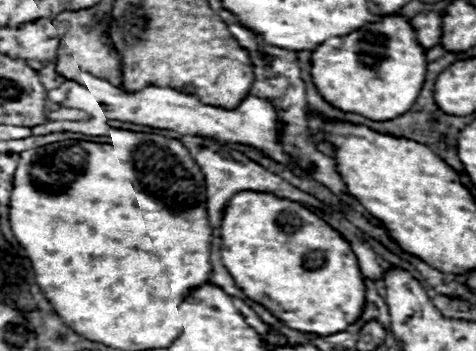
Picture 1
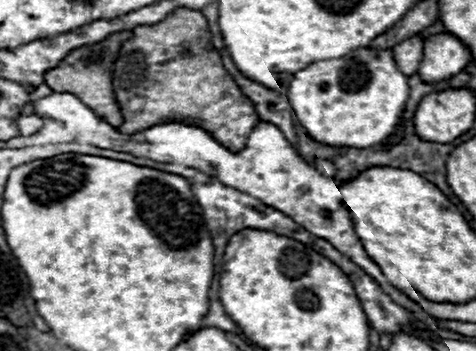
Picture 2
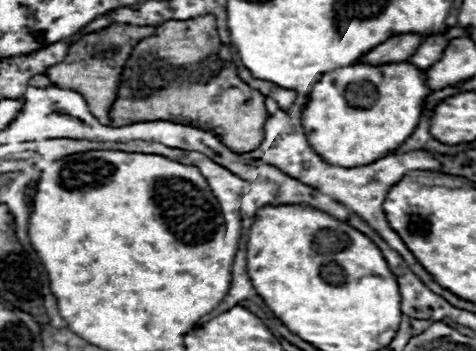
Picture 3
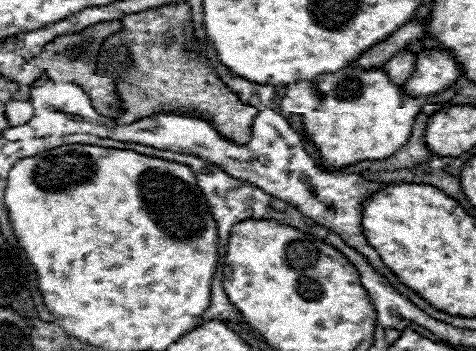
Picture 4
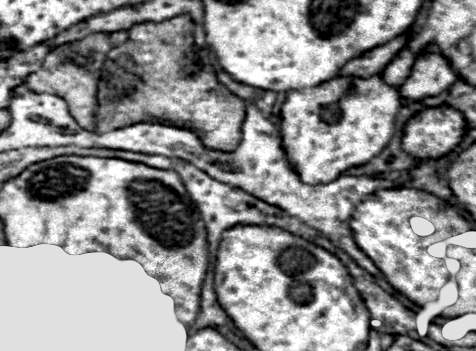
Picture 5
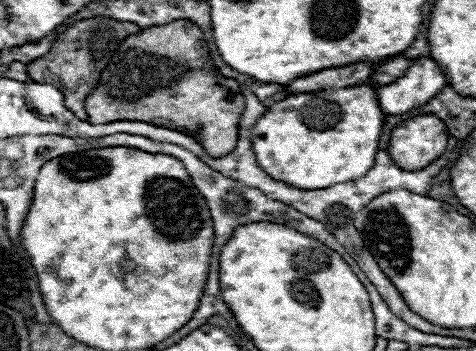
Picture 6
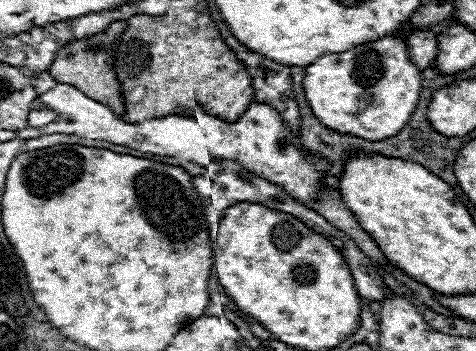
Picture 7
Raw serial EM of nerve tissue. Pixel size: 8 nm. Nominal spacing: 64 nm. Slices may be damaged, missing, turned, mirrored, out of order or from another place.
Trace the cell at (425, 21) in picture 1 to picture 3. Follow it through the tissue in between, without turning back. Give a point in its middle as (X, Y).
(431, 52)

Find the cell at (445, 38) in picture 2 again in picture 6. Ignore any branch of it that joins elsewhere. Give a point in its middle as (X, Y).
(425, 79)

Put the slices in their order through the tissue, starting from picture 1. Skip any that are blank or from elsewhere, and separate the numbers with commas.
1, 7, 2, 4, 5, 3, 6

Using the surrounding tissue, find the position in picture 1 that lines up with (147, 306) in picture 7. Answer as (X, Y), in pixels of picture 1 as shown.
(158, 299)

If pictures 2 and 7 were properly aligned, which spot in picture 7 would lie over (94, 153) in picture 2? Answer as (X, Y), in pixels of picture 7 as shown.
(95, 145)

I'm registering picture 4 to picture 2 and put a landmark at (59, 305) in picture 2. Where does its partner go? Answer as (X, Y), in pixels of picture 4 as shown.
(62, 295)

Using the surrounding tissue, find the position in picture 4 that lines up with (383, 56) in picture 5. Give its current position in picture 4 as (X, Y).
(380, 55)

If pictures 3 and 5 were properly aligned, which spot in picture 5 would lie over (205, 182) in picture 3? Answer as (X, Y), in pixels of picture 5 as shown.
(185, 185)

